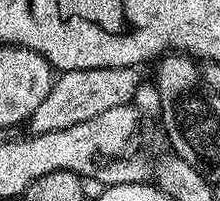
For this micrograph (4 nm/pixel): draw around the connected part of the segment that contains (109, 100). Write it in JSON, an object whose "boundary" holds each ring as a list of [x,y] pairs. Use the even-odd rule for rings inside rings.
{"boundary":[[[115,67],[114,69],[86,69],[85,71],[65,71],[53,82],[46,101],[34,109],[30,120],[31,130],[37,135],[54,129],[70,129],[82,121],[106,113],[118,105],[132,103],[134,93],[142,81],[141,72],[134,67]]]}

